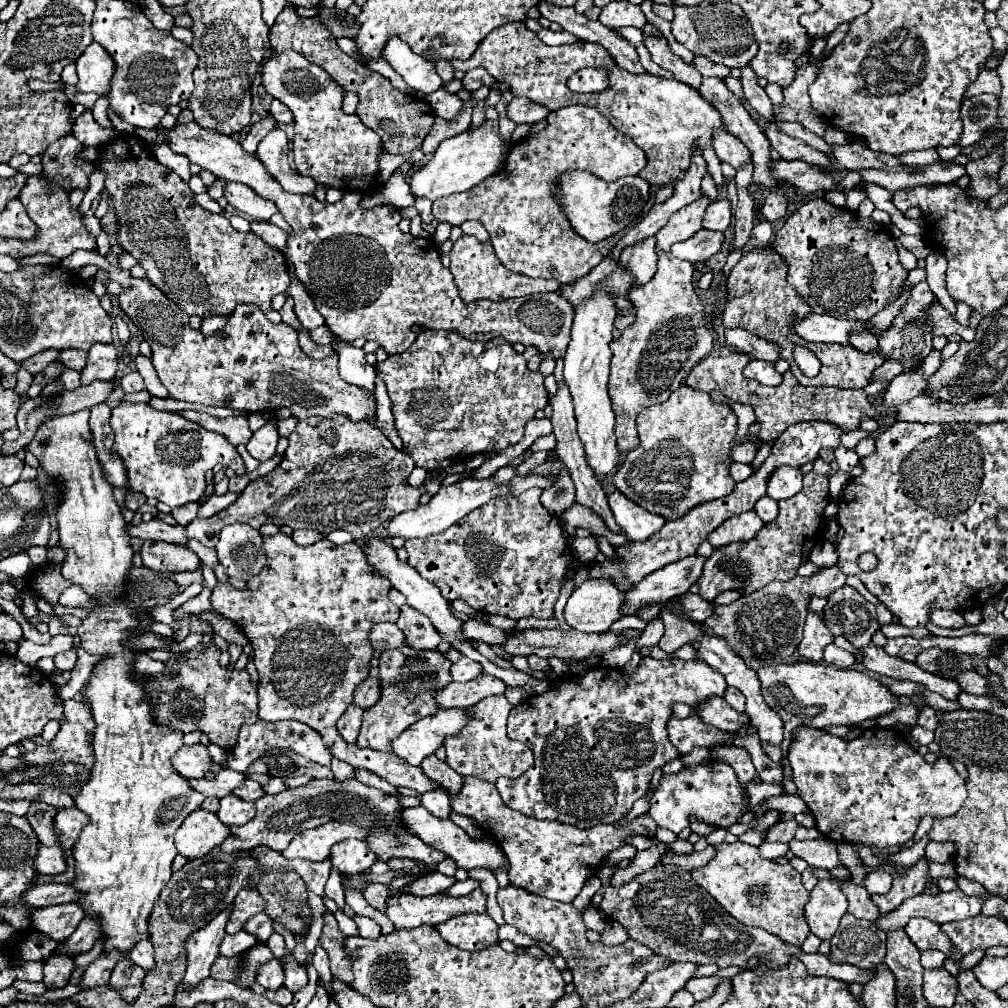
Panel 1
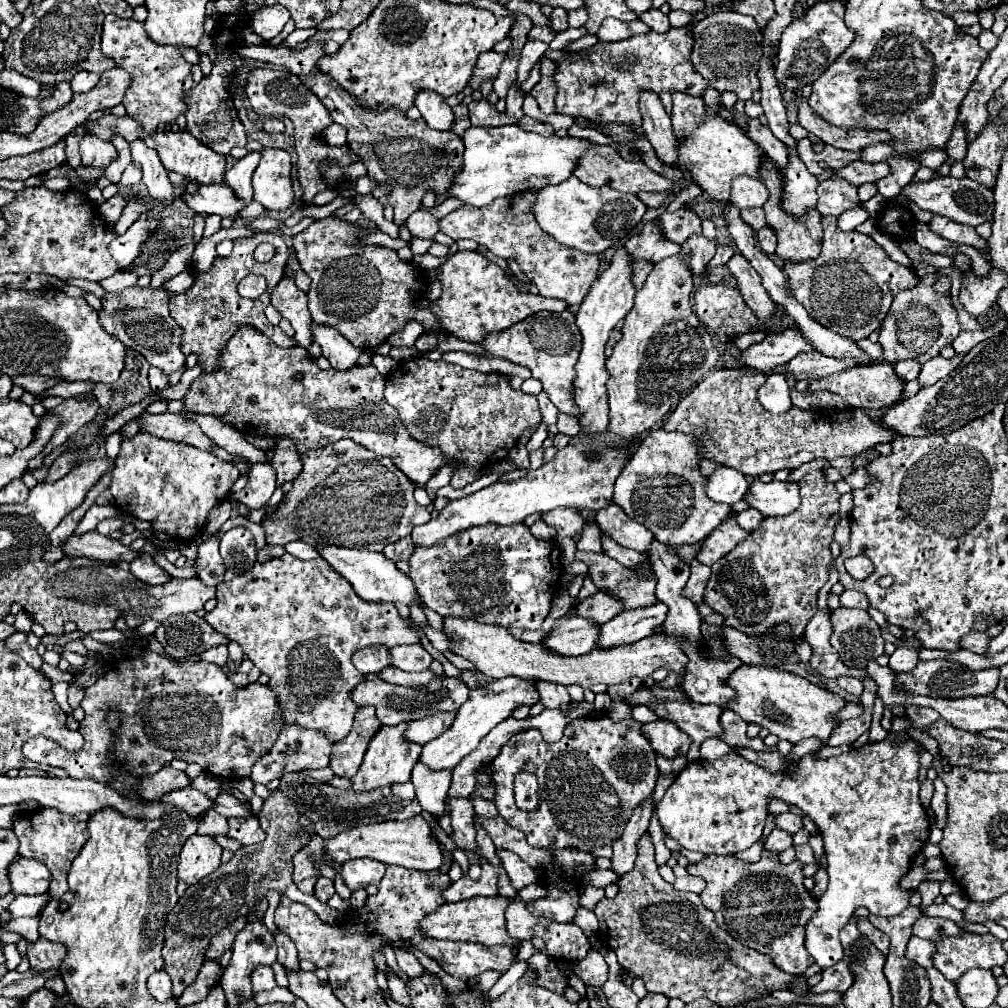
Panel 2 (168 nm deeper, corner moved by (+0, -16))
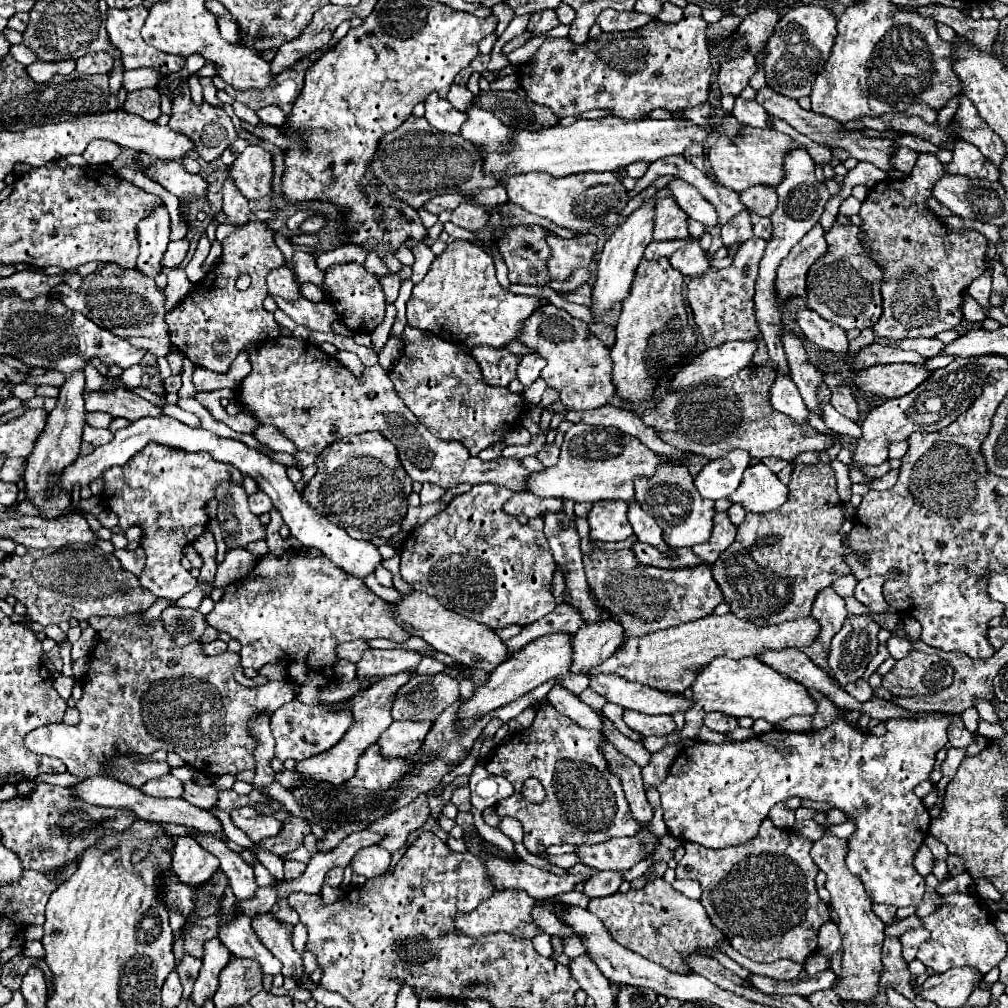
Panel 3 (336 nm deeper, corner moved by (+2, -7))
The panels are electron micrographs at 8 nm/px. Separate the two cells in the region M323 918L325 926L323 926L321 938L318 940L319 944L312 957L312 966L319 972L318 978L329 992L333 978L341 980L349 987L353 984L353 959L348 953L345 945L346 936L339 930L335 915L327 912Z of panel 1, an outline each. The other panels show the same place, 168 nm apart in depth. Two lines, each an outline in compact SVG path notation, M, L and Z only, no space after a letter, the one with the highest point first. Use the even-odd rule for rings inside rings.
M327 912L323 918L325 926L323 926L321 938L318 940L318 946L321 946L328 955L332 976L350 987L354 981L353 959L345 945L346 936L339 930L335 915Z
M317 946L315 954L312 957L312 966L319 972L318 978L321 979L322 986L330 991L331 981L333 980L332 972L330 972L330 960L326 955L325 950L321 946Z

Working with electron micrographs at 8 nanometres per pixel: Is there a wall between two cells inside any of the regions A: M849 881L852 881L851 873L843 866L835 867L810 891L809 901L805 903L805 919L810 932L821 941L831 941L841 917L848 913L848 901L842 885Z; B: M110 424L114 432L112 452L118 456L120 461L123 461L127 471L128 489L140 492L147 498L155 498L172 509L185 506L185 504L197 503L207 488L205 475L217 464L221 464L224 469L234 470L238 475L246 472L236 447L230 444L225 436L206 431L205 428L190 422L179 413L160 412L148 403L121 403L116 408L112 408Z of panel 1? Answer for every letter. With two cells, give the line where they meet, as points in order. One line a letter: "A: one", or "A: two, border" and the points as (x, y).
A: one
B: one

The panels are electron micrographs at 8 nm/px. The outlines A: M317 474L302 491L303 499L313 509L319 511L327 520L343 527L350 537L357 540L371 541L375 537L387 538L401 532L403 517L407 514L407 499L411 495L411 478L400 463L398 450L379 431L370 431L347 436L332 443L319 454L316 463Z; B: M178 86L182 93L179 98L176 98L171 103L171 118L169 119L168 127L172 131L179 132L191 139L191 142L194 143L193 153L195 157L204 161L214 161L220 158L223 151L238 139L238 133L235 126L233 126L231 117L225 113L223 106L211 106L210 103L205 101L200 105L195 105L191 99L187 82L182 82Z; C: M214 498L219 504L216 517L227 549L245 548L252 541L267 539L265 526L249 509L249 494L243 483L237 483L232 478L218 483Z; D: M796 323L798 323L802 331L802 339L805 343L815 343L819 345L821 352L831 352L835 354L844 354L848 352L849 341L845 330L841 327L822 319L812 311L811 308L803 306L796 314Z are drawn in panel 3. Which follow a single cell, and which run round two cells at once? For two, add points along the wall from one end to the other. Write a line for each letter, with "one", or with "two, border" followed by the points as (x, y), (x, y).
A: one
B: one
C: one
D: one

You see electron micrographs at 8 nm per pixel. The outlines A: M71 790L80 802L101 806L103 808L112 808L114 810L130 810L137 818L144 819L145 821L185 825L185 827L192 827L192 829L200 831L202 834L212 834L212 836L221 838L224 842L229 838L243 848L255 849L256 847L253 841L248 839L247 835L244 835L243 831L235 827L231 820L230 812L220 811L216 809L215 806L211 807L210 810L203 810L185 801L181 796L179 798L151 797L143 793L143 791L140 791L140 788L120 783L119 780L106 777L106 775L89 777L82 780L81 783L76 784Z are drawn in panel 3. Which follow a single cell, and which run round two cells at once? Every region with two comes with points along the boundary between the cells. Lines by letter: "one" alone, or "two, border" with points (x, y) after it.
A: two, border (210, 810), (220, 821), (223, 831), (228, 837)

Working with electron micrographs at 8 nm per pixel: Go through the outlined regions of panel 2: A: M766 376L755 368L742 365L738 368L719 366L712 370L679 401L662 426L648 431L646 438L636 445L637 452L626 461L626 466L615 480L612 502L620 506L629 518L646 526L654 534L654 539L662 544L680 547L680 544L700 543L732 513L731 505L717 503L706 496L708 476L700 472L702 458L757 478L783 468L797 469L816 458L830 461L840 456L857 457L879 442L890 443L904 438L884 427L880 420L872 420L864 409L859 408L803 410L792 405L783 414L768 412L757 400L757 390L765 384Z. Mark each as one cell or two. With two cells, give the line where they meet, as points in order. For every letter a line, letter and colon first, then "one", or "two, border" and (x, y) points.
A: two, border (660, 426), (665, 430), (678, 430), (693, 434), (699, 441), (699, 449), (704, 456)

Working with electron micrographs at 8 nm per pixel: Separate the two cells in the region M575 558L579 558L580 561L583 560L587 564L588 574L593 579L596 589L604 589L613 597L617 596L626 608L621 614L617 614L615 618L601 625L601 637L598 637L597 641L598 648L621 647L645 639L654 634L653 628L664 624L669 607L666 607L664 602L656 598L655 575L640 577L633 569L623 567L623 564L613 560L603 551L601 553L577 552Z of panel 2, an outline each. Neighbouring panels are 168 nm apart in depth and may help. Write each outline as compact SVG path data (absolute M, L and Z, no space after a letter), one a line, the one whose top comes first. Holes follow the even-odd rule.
M602 551L577 552L575 558L583 560L589 568L588 574L596 589L604 589L617 596L625 605L626 610L651 606L656 603L656 577L640 577L633 569L623 567L623 564L613 560Z
M659 599L651 606L625 609L601 625L598 648L621 647L653 635L653 628L664 624L668 610L669 607Z

